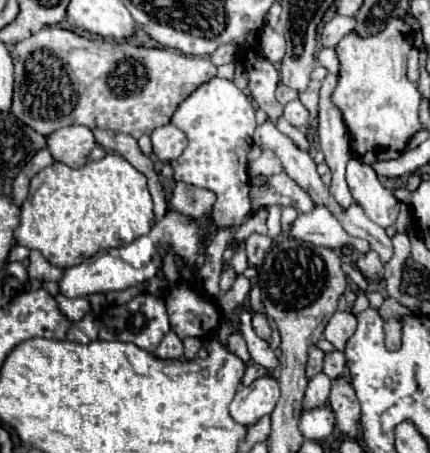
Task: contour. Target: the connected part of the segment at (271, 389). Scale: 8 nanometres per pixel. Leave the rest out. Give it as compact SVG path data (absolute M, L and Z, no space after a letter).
M263 375L255 379L247 387L239 387L235 399L229 405L231 417L241 425L253 425L261 415L273 411L279 399L279 381L271 375Z

